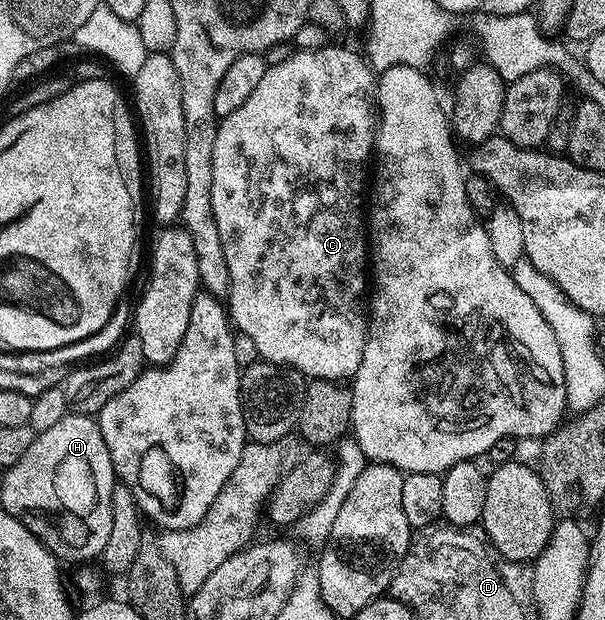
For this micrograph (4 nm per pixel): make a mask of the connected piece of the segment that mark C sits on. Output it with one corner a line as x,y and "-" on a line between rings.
328,46
321,50
292,51
291,57
278,66
267,68
259,85
249,94
249,98
233,114
222,117
217,130
217,142
213,142
213,218
217,218
217,231
221,234
221,246
225,249
225,263
229,265
229,282
231,295
229,297
229,319
242,335
248,336
257,346
259,360
268,364
281,364
284,368
296,368
302,376
311,380
332,380
347,382
354,377
361,366
361,358
367,341
368,313
365,311
365,297
369,292
369,233
365,227
365,185
369,180
369,165
373,160
375,150
375,133
377,131
377,76
370,64
362,55
359,56
351,48
334,48

